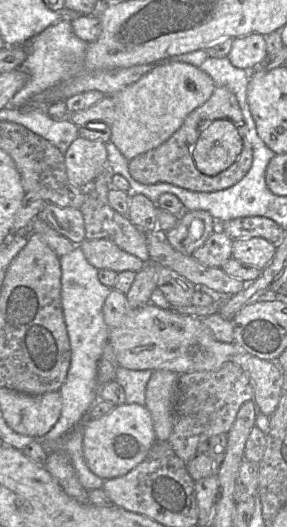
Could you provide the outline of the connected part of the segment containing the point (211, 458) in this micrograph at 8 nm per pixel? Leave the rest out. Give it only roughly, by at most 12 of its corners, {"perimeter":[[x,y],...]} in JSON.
{"perimeter":[[227,434],[199,444],[186,468],[194,481],[218,475]]}

